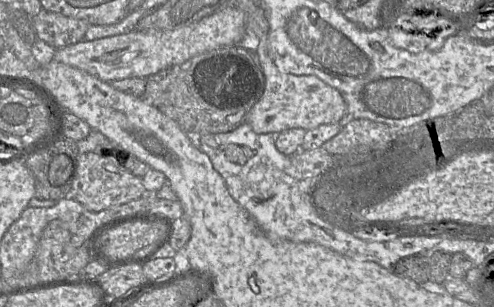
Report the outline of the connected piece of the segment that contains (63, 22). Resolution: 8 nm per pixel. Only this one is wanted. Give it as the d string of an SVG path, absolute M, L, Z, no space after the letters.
M44 9L36 16L29 18L37 38L55 49L84 40L88 28L92 25L84 19L68 17Z

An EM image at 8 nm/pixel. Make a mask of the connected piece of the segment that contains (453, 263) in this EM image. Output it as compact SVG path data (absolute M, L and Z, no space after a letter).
M429 252L404 257L389 271L419 284L427 281L443 284L448 273L455 278L465 278L472 268L472 261L463 253Z

